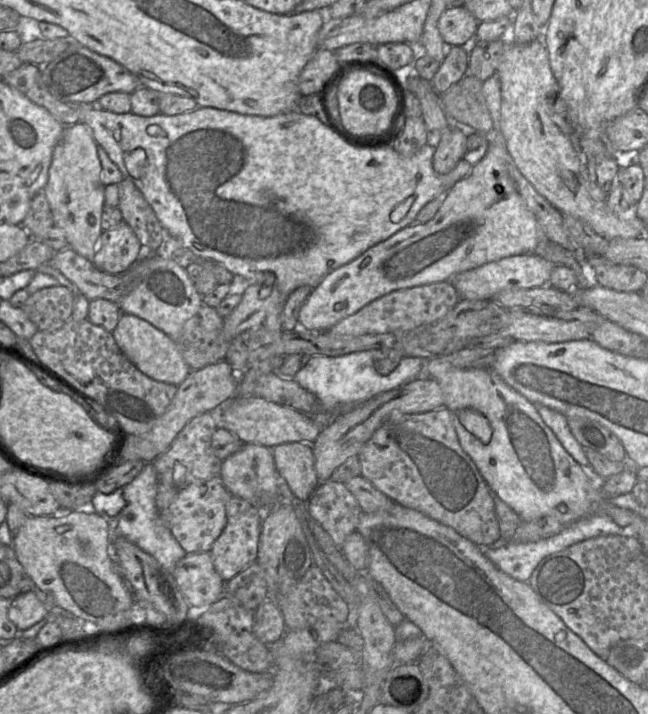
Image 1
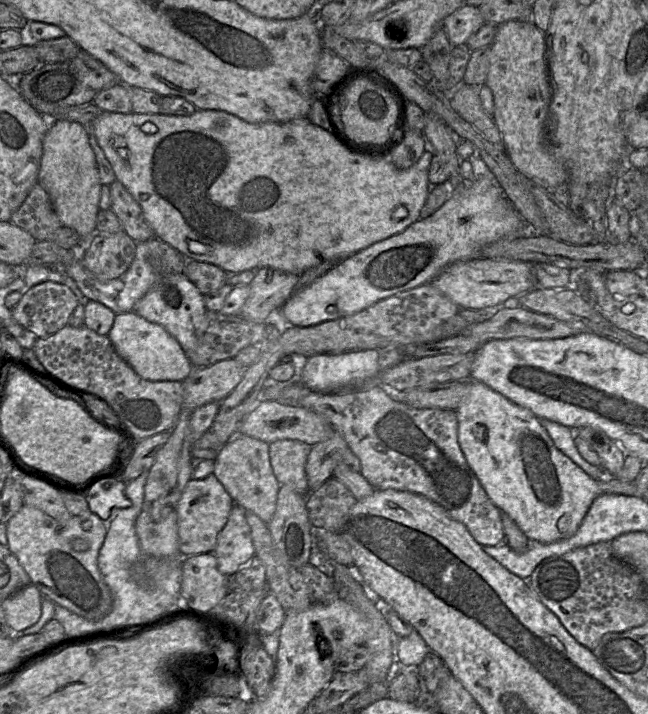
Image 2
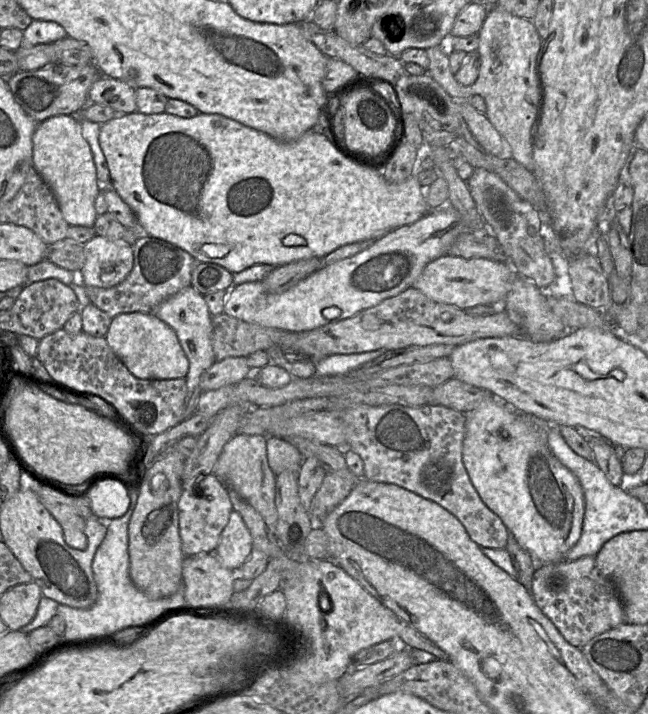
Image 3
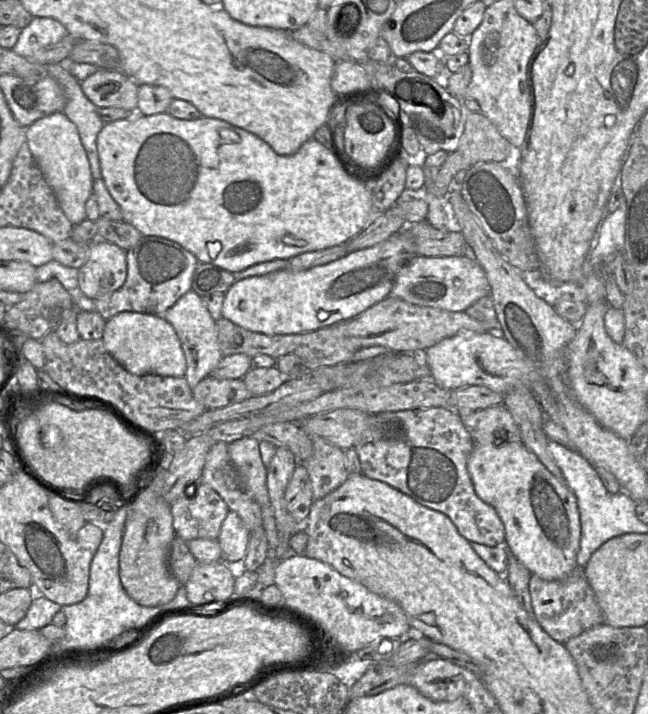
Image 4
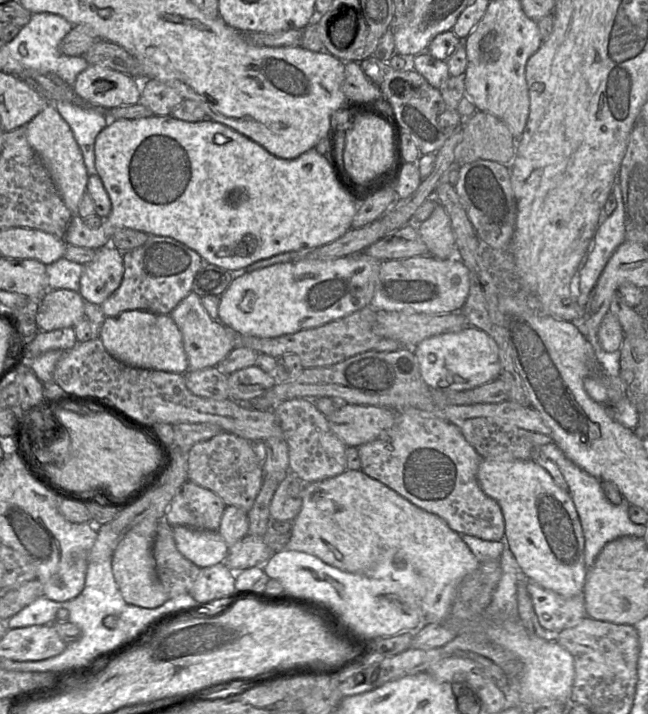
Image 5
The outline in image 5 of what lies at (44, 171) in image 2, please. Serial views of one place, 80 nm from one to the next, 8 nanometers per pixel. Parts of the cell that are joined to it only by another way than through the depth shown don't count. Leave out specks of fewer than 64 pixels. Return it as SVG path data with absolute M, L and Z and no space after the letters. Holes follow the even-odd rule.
M47 104L39 114L26 124L25 131L29 145L41 159L65 206L72 215L77 215L79 202L86 192L89 176L81 150L69 125L58 113L54 104Z

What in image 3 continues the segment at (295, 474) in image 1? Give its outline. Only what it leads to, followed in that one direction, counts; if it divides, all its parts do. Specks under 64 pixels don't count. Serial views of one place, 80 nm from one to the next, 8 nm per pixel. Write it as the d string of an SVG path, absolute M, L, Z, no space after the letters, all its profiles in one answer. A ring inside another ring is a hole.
M268 436L266 448L268 464L275 476L287 470L298 474L304 459L294 445L285 439Z

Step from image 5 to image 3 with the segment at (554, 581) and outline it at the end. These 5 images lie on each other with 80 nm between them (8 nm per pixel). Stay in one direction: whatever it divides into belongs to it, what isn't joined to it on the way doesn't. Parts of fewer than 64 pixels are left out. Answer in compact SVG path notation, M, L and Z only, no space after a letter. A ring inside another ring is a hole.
M487 398L475 409L466 413L465 419L466 431L462 445L462 461L483 503L502 520L508 533L512 534L517 542L530 553L532 558L537 562L537 565L563 560L566 553L577 543L582 533L585 500L582 487L577 477L553 455L548 445L542 441L542 438L526 424L520 412L497 398Z

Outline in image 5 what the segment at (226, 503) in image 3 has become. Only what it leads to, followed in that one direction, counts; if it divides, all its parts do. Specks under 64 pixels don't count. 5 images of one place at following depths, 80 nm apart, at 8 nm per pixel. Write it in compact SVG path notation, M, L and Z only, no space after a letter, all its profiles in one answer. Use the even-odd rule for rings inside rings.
M187 481L172 499L164 519L172 527L218 531L225 508L214 492Z

